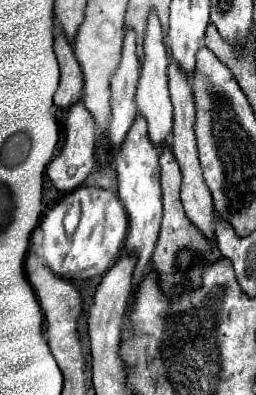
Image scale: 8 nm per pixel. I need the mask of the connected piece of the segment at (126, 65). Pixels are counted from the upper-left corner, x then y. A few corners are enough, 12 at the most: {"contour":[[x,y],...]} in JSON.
{"contour":[[127,30],[123,58],[111,78],[113,114],[109,140],[115,148],[139,114],[135,90],[139,58]]}

